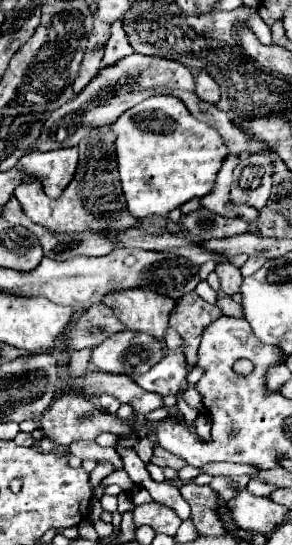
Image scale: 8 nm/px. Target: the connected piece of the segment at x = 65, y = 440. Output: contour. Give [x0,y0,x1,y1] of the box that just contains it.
[40,395,132,447]

